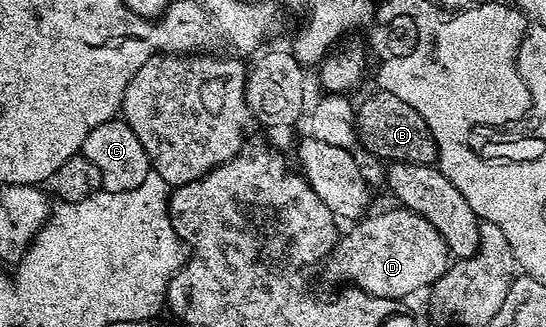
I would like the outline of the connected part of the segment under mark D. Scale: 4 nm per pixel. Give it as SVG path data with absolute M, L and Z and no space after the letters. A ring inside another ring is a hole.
M396 209L374 218L366 217L338 237L337 246L323 268L331 281L345 282L341 284L367 292L374 300L406 300L420 290L428 291L448 272L451 255L443 236L414 210Z

